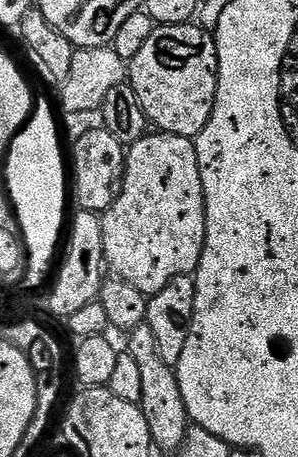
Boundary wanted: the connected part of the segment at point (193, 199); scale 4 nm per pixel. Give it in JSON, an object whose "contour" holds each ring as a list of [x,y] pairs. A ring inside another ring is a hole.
{"contour":[[[146,133],[139,142],[132,144],[131,151],[134,155],[132,153],[126,158],[121,192],[100,216],[103,253],[108,270],[116,278],[135,285],[135,289],[152,297],[177,275],[193,275],[196,272],[205,244],[205,190],[199,177],[194,140],[178,135]]]}

